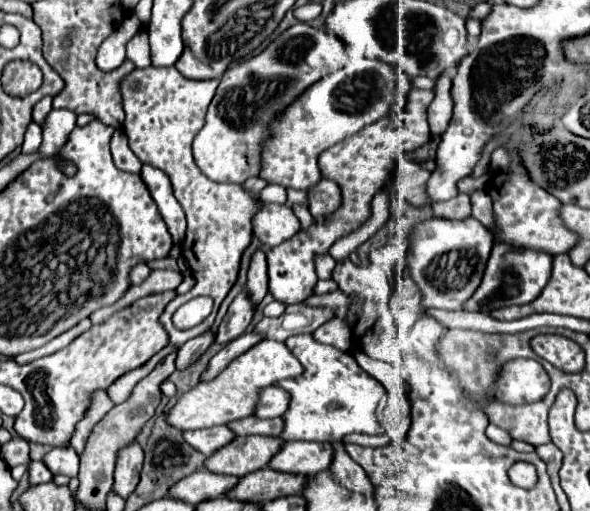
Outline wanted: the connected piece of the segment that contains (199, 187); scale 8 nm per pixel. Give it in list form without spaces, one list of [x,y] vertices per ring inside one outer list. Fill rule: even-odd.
[[[146,68],[134,70],[124,76],[120,83],[124,104],[124,132],[128,136],[130,149],[142,164],[156,164],[162,172],[172,174],[174,198],[182,206],[188,230],[182,242],[182,256],[190,264],[196,286],[182,296],[176,296],[160,316],[164,330],[170,336],[170,344],[182,346],[186,340],[208,332],[214,324],[218,306],[228,296],[240,270],[240,258],[252,242],[252,218],[256,216],[262,202],[244,190],[240,184],[218,184],[208,180],[192,158],[192,140],[204,126],[206,108],[216,92],[218,80],[188,80],[176,68]],[[196,296],[210,296],[214,300],[212,314],[190,330],[178,330],[172,324],[172,314]]]

